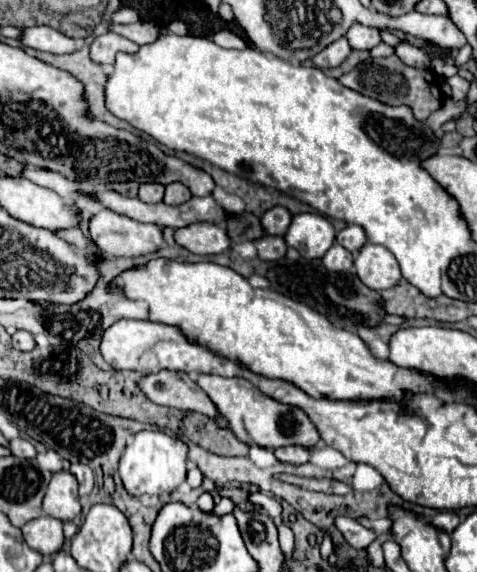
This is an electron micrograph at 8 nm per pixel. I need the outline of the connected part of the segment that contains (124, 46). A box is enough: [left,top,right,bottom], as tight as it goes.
[89,32,139,64]

